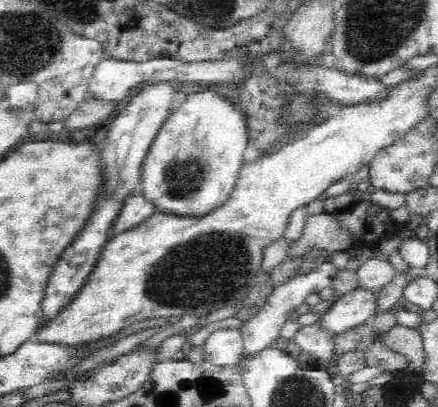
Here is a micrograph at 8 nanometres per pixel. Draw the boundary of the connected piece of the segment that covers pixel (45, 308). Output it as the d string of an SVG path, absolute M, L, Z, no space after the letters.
M157 81L149 82L137 95L130 95L125 107L119 111L108 125L107 132L101 133L97 142L98 152L98 176L100 184L94 195L92 210L86 222L73 236L71 243L65 246L57 259L49 283L45 287L45 297L41 301L42 317L37 324L33 339L37 333L44 329L45 325L53 322L62 315L65 310L81 294L87 286L88 278L93 274L103 247L107 245L113 236L113 223L119 217L121 207L125 205L127 198L140 190L141 163L148 154L149 147L153 143L163 122L169 117L169 109L175 101L175 97L183 91L182 81Z

